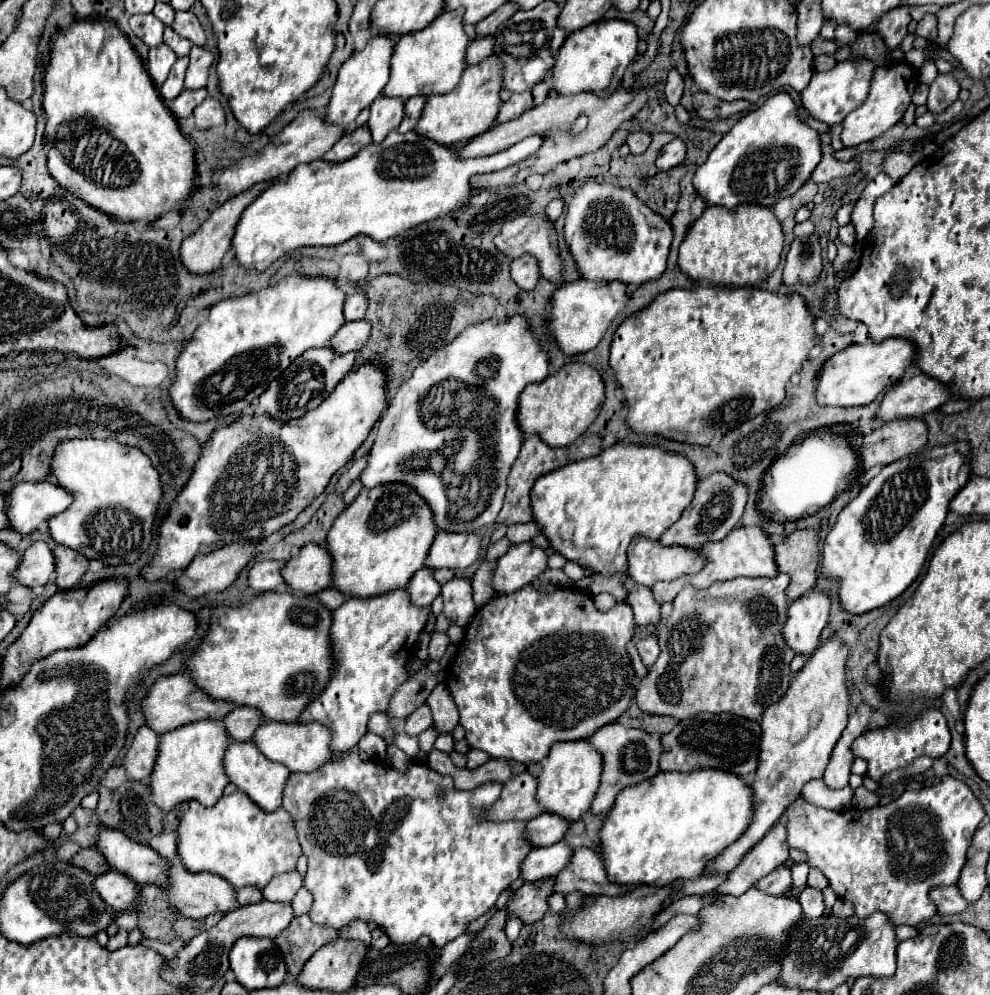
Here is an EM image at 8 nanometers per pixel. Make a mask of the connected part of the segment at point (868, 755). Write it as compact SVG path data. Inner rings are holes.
M927 709L909 723L899 723L899 725L891 723L887 727L865 731L861 737L857 737L857 741L853 741L851 753L853 757L861 757L867 761L869 767L865 775L879 783L889 773L911 765L917 757L923 757L923 755L933 759L943 757L949 751L949 743L951 743L951 735L949 735L945 717L941 715L939 709Z

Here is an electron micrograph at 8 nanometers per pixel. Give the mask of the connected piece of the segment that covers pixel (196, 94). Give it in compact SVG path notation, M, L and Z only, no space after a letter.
M185 89L173 103L173 113L175 117L191 117L193 109L207 97L207 89L195 89L189 91Z

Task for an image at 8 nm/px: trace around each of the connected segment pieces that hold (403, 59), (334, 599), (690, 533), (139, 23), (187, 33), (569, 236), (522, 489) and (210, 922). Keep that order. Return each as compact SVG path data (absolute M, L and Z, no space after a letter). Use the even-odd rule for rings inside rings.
M461 9L445 11L425 29L399 37L399 43L395 45L395 51L391 57L391 77L383 89L383 95L409 99L413 95L449 93L459 85L461 73L467 67L467 61L465 61L467 45L469 45L469 37L463 29Z
M329 587L329 589L325 589L325 591L319 591L319 593L317 593L317 599L319 599L325 607L329 607L331 611L335 611L339 605L343 605L343 601L347 599L347 595L343 595L341 591Z
M713 473L707 479L701 479L691 505L683 511L681 519L661 535L659 541L665 545L683 545L687 549L699 549L707 541L725 539L727 533L741 521L747 505L747 495L749 491L745 489L745 483L733 481L733 477L729 477L727 473Z
M133 15L129 19L129 25L135 33L135 37L139 37L147 47L157 47L163 43L163 23L153 15Z
M177 11L177 13L175 13L173 29L175 29L181 37L189 39L193 45L201 45L201 47L205 45L205 31L203 31L203 27L201 27L201 23L199 23L199 19L195 17L193 11Z
M589 183L581 187L567 205L565 239L585 279L643 285L663 275L673 231L667 219L653 213L629 189ZM625 217L631 241L629 235L625 235Z
M585 433L585 435L577 437L577 441L573 445L569 445L569 447L549 447L537 435L527 437L523 441L523 447L521 447L521 453L519 453L517 461L511 467L511 473L509 473L509 479L507 479L509 489L507 489L507 495L505 495L505 505L503 505L495 525L499 525L499 523L511 525L511 523L529 523L529 521L533 521L533 509L531 509L531 497L529 495L531 495L531 489L533 489L535 481L541 475L545 475L549 471L555 471L555 469L559 469L559 467L563 467L567 463L599 455L601 445L603 445L603 437L597 435L597 433L593 433L593 435Z
M219 913L209 915L209 917L205 917L205 919L187 919L187 917L179 915L179 917L175 919L175 923L173 923L173 929L175 929L177 937L179 937L181 941L185 941L185 943L187 943L187 941L191 941L197 933L201 933L201 931L207 931L207 929L215 927L219 919L221 919L221 915L219 915Z

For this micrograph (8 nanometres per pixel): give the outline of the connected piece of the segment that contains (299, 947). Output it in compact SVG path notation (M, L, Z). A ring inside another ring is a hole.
M307 915L295 917L291 925L275 939L275 945L281 949L281 957L285 957L287 977L297 979L303 965L309 957L323 945L337 939L337 929L315 925Z

